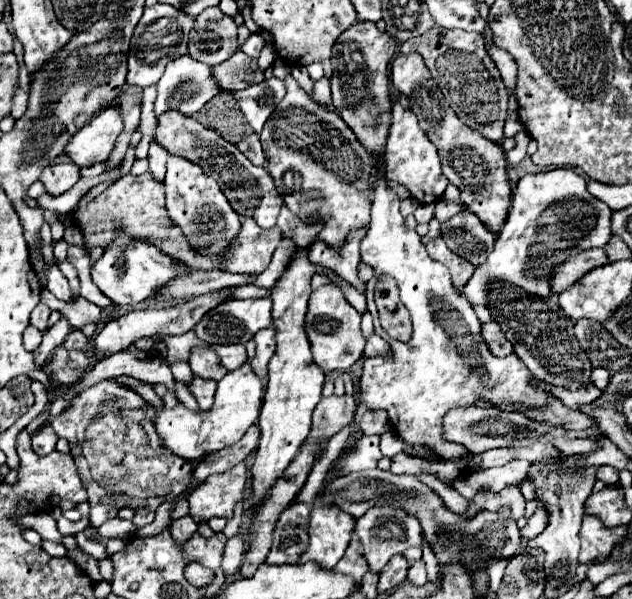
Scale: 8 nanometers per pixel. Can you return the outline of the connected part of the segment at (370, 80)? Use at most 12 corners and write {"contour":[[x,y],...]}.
{"contour":[[355,21],[333,45],[331,93],[371,153],[389,131],[395,39]]}

